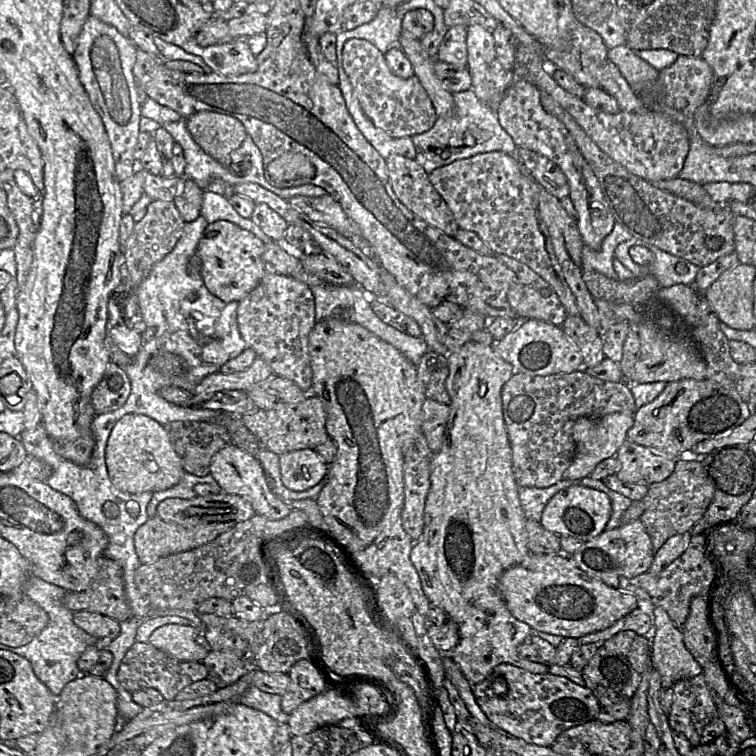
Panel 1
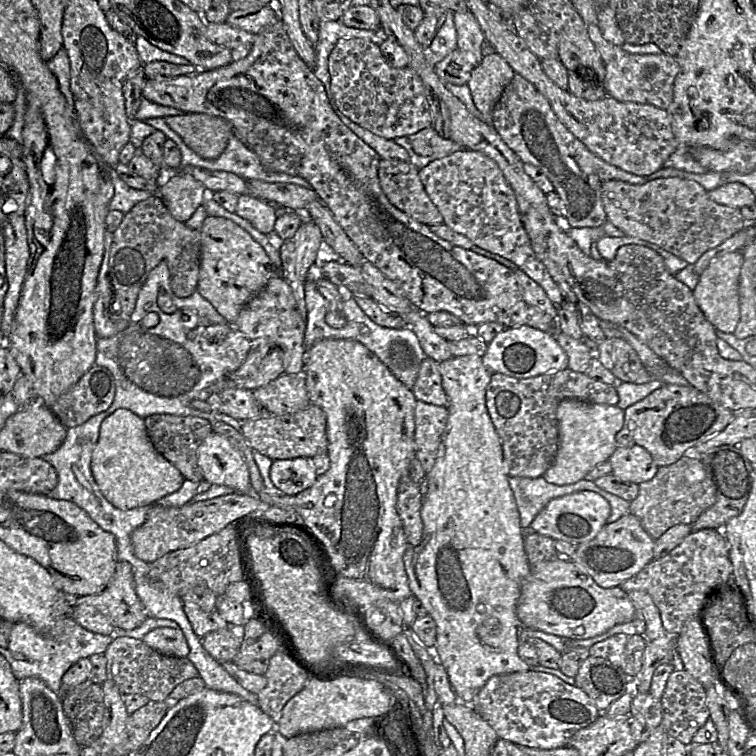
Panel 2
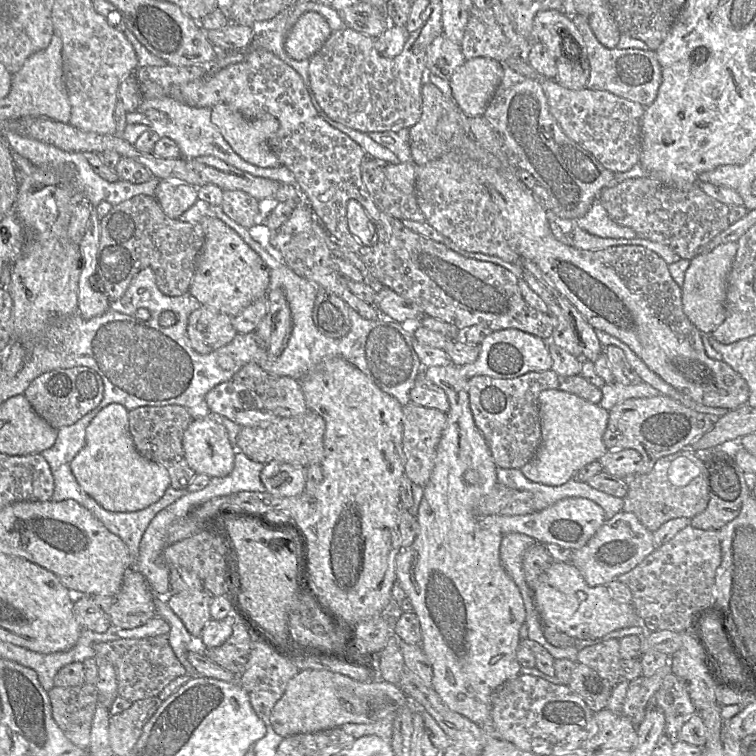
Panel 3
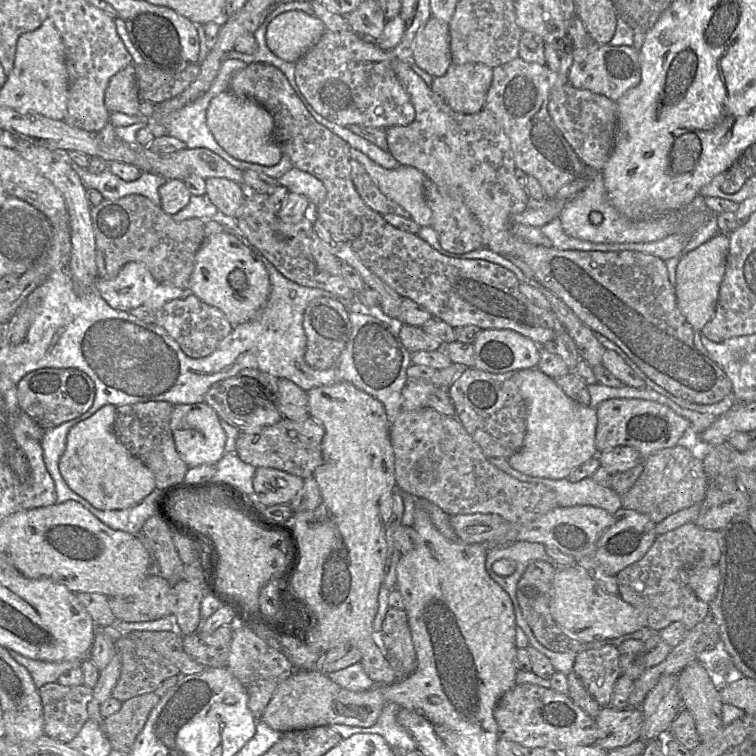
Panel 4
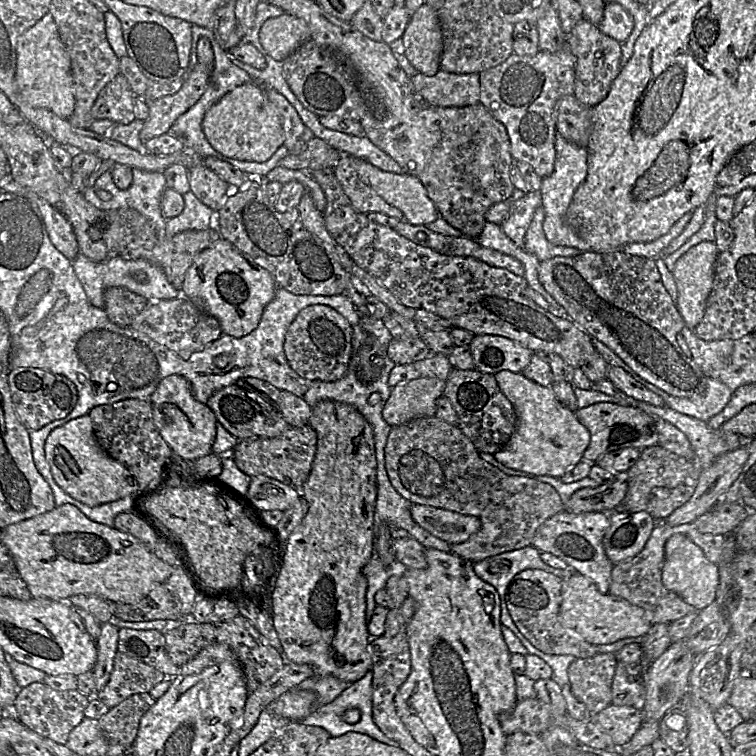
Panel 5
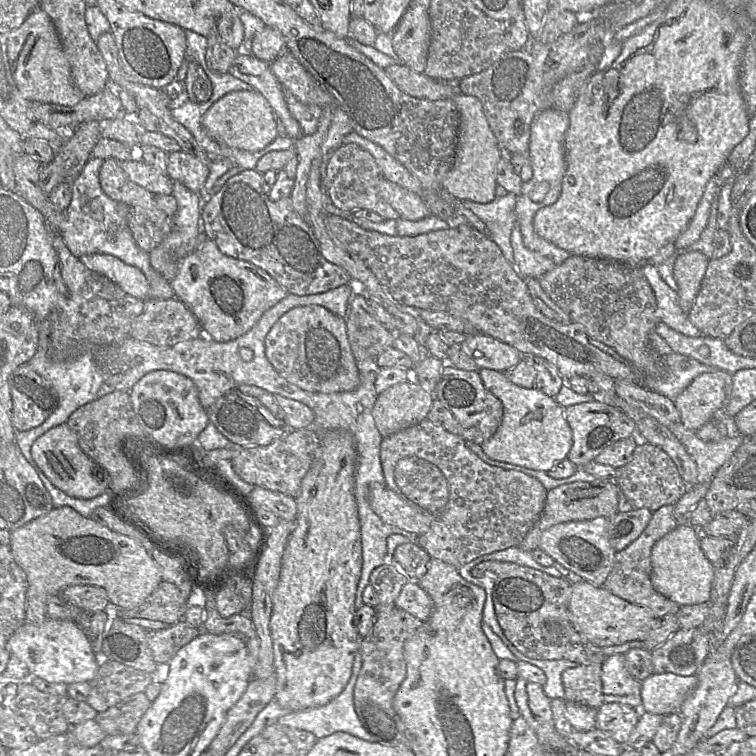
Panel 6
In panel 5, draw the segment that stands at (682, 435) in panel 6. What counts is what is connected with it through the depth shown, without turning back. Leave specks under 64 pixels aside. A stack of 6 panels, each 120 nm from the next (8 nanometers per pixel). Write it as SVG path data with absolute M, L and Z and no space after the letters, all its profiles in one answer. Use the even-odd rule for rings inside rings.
M666 405L657 406L656 417L668 421L685 434L700 469L707 468L718 456L733 450L719 431L708 427L707 421L679 413Z

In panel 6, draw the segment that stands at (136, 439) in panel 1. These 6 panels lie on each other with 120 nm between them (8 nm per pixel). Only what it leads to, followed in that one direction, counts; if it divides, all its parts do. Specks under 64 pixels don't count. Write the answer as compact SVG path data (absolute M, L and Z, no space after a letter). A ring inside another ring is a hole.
M66 423L51 428L38 437L31 447L31 456L36 469L69 496L91 499L109 489L108 475L82 451L76 435Z

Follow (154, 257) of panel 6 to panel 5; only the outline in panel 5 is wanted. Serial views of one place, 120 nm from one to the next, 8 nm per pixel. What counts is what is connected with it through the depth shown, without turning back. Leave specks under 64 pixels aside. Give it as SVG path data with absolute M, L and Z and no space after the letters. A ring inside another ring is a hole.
M191 191L182 196L182 212L165 219L165 235L168 238L187 230L205 230L215 222L215 211L203 204Z

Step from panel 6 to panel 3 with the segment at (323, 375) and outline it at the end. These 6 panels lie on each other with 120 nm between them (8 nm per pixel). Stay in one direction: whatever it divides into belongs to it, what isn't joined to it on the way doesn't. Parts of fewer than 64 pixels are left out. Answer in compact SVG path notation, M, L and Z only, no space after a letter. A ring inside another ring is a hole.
M318 288L312 317L322 335L333 339L347 335L351 328L348 311L345 301L324 288Z

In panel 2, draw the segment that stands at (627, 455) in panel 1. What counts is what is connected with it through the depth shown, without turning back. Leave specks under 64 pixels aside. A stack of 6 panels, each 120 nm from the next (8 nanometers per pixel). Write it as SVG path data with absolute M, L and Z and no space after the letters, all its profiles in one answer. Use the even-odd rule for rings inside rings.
M617 446L608 462L612 466L611 474L637 485L651 480L659 468L652 455L641 446Z

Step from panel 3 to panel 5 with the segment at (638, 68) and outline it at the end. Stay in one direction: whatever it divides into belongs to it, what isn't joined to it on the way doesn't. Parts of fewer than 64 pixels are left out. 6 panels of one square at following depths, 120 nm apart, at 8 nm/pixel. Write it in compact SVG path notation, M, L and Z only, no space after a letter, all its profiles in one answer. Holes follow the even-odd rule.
M585 19L580 20L566 35L566 41L576 57L574 95L583 104L594 107L607 97L613 81L623 67L621 44Z

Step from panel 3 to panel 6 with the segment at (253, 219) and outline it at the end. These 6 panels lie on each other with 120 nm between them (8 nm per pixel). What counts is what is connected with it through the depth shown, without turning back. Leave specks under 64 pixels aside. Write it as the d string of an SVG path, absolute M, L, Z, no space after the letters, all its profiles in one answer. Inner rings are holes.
M182 150L168 153L167 159L166 175L192 192L199 193L209 176L209 167Z

